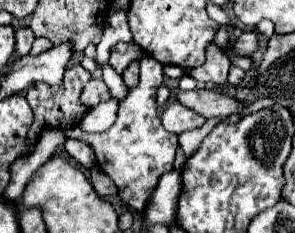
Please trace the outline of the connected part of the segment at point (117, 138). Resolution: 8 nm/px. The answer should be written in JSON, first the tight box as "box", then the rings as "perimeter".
{"box":[65,57,177,211],"perimeter":[[[153,57],[141,59],[141,81],[129,91],[129,95],[119,103],[119,117],[109,131],[103,133],[85,133],[81,127],[71,127],[65,133],[67,139],[79,139],[93,147],[99,167],[115,181],[119,187],[119,199],[135,209],[143,211],[157,187],[159,177],[165,171],[173,169],[173,159],[177,151],[177,135],[171,135],[163,129],[157,115],[155,95],[163,83],[163,65]]]}

